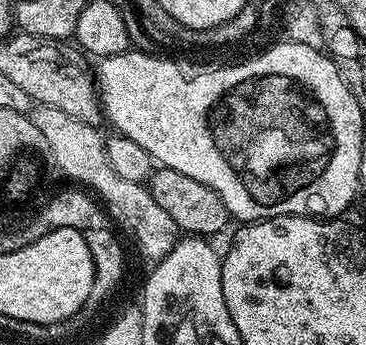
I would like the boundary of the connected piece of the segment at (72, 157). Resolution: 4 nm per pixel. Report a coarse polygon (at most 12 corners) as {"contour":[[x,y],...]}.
{"contour":[[56,107],[30,116],[57,167],[99,198],[149,262],[178,230],[143,184],[122,179],[105,134]]}

